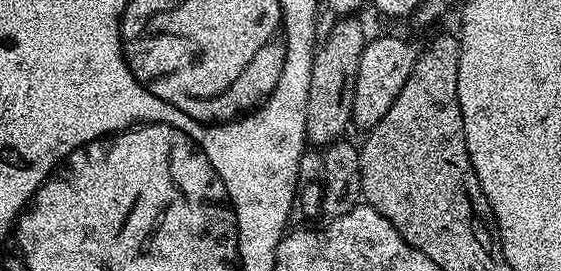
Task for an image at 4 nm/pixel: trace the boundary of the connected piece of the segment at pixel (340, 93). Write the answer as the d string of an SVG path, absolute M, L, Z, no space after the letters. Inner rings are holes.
M357 17L338 18L337 24L331 29L331 37L321 43L313 57L311 65L311 85L307 89L307 125L306 140L314 148L324 149L337 142L346 134L345 126L350 126L353 117L353 102L355 101L355 77L359 77L359 57L363 57L363 49L367 42L365 27Z

